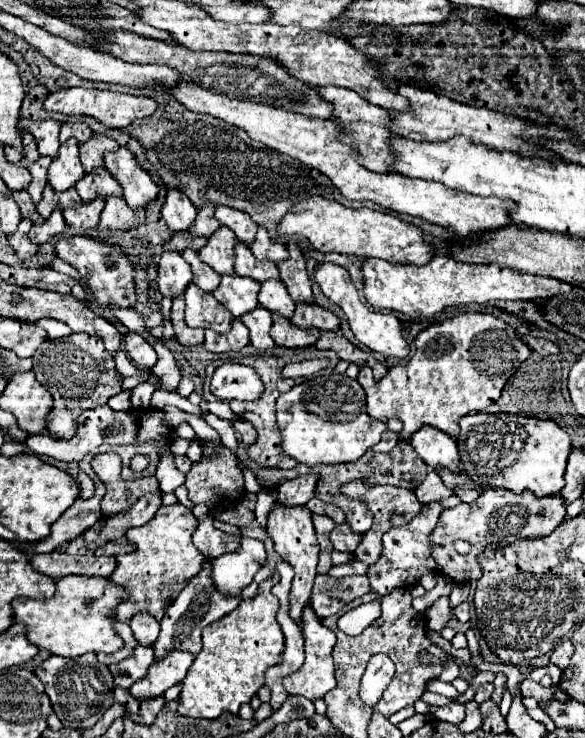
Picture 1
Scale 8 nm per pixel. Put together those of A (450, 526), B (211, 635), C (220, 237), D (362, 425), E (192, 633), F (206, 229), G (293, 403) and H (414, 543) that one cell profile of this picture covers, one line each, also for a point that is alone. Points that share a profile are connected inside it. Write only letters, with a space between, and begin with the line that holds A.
A
B
C
D G
E
F
H

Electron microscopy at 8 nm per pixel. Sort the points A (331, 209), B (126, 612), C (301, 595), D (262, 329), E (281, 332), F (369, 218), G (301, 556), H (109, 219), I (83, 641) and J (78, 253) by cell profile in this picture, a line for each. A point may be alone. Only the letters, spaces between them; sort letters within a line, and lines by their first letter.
A F
B
C G
D
E
H
I
J

